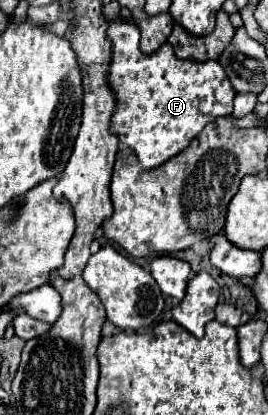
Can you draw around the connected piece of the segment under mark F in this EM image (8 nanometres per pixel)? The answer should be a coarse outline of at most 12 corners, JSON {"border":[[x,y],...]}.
{"border":[[113,21],[111,131],[145,169],[181,153],[235,91],[217,61],[139,49]]}

